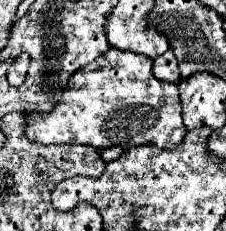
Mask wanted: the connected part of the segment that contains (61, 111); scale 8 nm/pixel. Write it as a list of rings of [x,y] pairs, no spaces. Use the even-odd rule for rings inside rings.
[[[109,47],[107,53],[97,57],[97,61],[81,67],[73,77],[69,79],[69,85],[63,91],[61,101],[55,105],[55,109],[47,113],[35,113],[29,115],[27,123],[27,137],[31,141],[49,145],[49,143],[81,143],[91,145],[95,149],[107,149],[107,147],[137,147],[137,145],[157,145],[159,149],[175,149],[183,143],[183,137],[187,133],[181,117],[181,101],[177,93],[177,85],[169,85],[165,81],[157,81],[151,73],[153,59],[121,51],[115,47]]]

